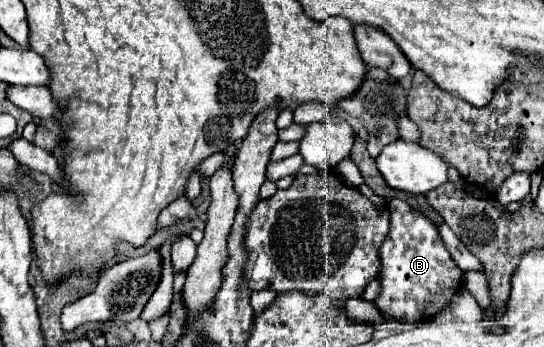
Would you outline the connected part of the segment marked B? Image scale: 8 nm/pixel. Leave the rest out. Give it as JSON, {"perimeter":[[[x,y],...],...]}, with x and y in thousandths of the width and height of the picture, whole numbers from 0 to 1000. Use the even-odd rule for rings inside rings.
{"perimeter":[[[719,573],[711,602],[715,666],[697,718],[700,781],[693,804],[700,810],[700,839],[689,862],[689,885],[711,919],[770,937],[792,925],[829,873],[829,856],[847,827],[851,781],[829,746],[825,723],[807,689],[803,654],[785,625],[737,573]]]}

